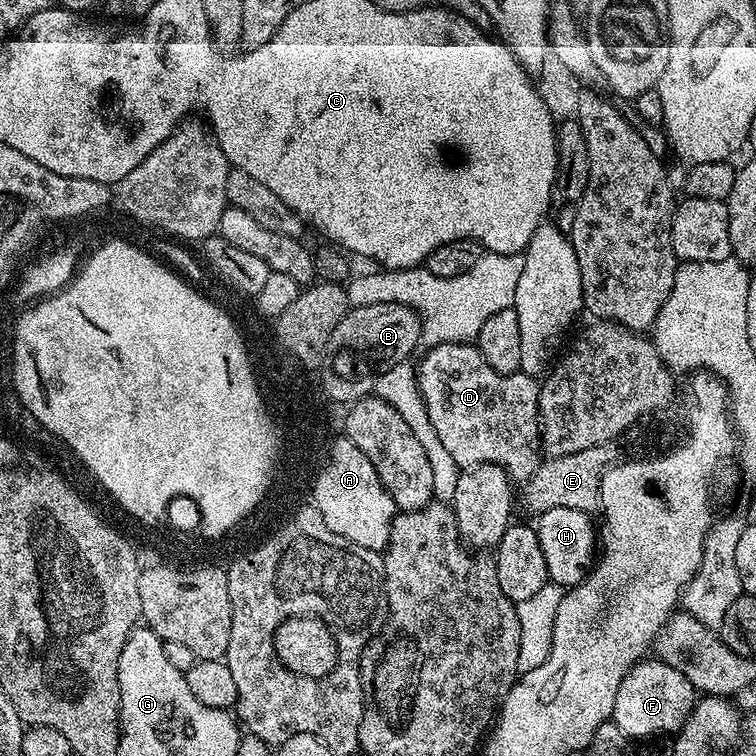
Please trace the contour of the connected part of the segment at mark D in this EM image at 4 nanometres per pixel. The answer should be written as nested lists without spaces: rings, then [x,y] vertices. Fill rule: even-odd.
[[[475,343],[438,344],[427,349],[416,372],[416,383],[420,385],[420,396],[442,446],[446,446],[454,462],[462,470],[479,464],[497,464],[508,473],[509,481],[527,482],[542,462],[542,441],[540,438],[540,385],[535,376],[522,371],[507,376],[496,372],[486,358],[482,358]]]

